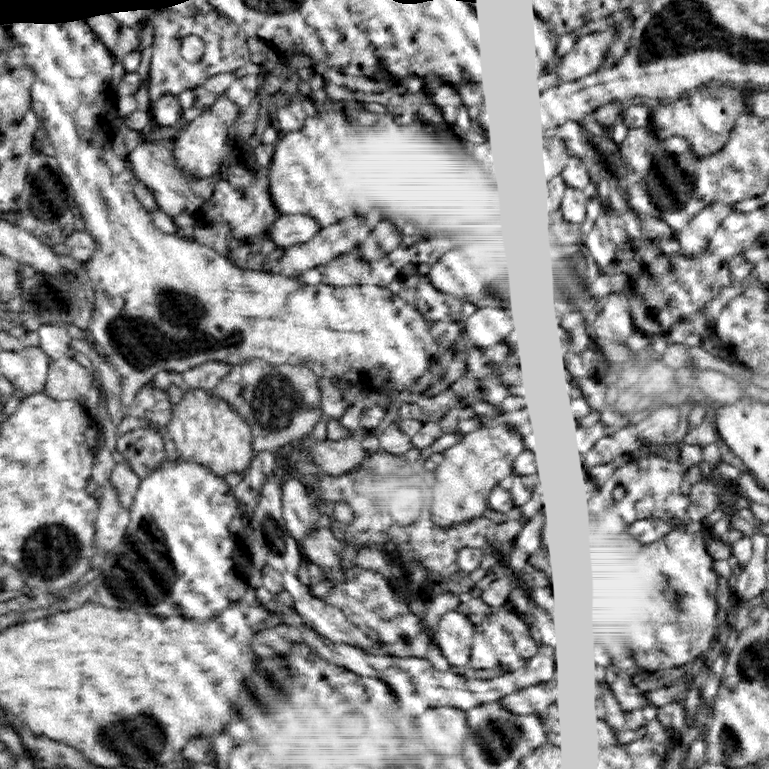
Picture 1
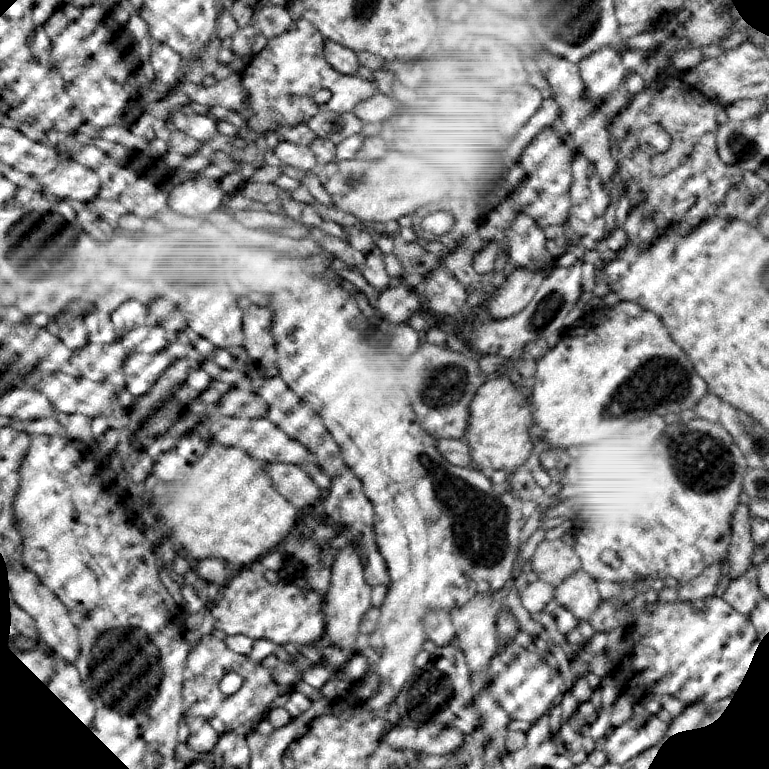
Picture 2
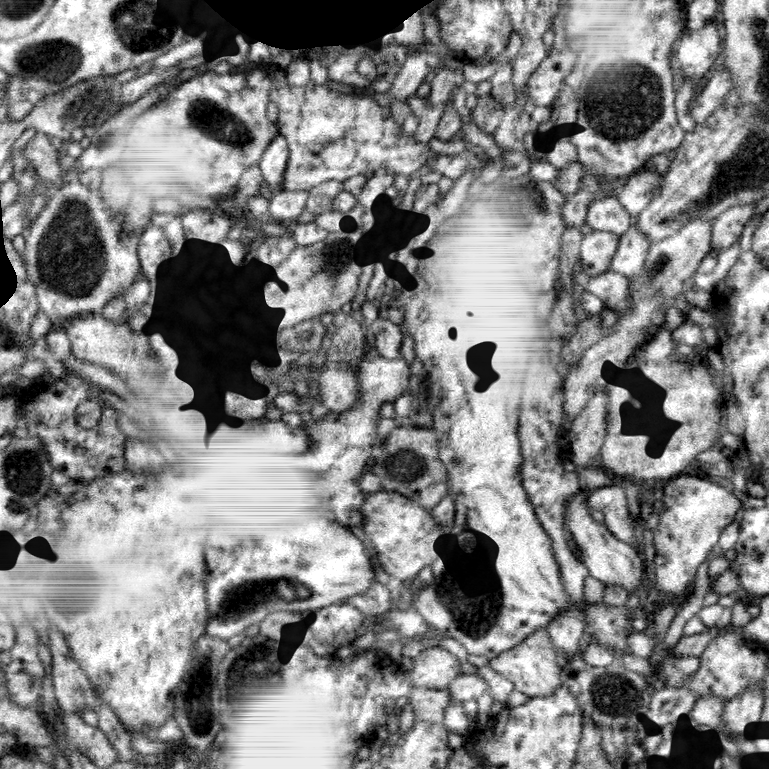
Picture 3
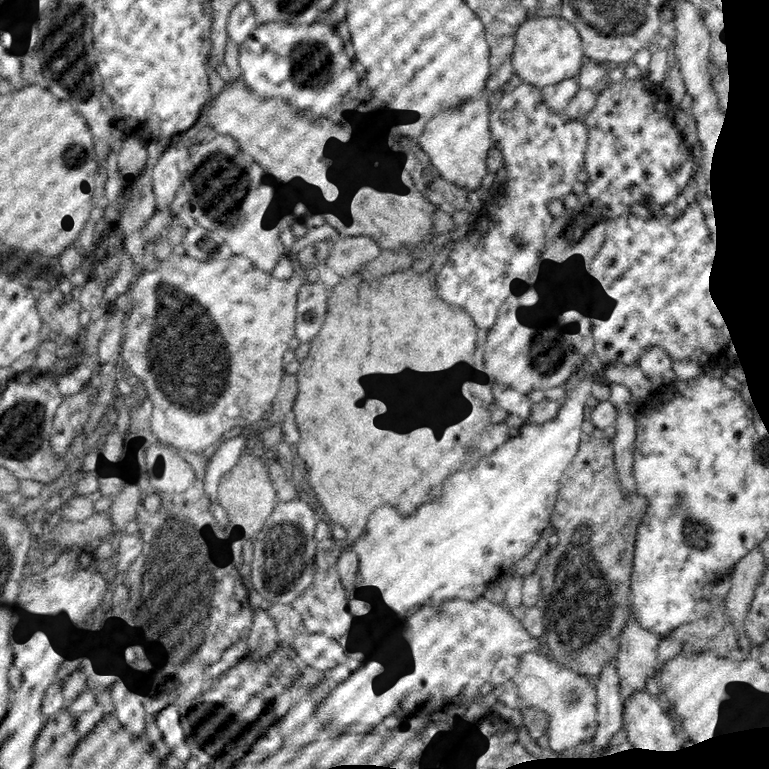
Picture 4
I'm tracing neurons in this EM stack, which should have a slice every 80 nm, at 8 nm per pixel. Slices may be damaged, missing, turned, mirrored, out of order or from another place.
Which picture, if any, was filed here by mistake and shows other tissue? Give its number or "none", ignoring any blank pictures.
4

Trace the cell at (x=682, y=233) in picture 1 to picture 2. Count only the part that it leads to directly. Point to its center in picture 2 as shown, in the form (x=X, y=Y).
(x=70, y=180)

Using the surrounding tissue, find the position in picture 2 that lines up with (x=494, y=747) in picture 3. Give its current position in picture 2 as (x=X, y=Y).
(x=554, y=657)

